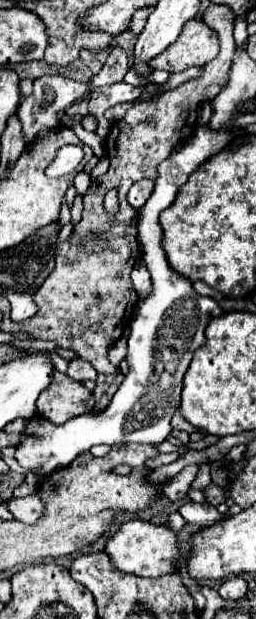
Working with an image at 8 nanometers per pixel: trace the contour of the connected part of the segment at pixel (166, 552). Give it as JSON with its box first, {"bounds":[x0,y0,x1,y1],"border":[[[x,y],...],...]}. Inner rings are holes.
{"bounds":[104,519,180,577],"border":[[[132,519],[122,523],[106,541],[104,553],[110,557],[110,563],[114,569],[122,573],[130,573],[136,577],[160,577],[168,575],[174,569],[174,561],[180,561],[180,549],[176,547],[176,535],[174,531],[152,525],[140,519]]]}

